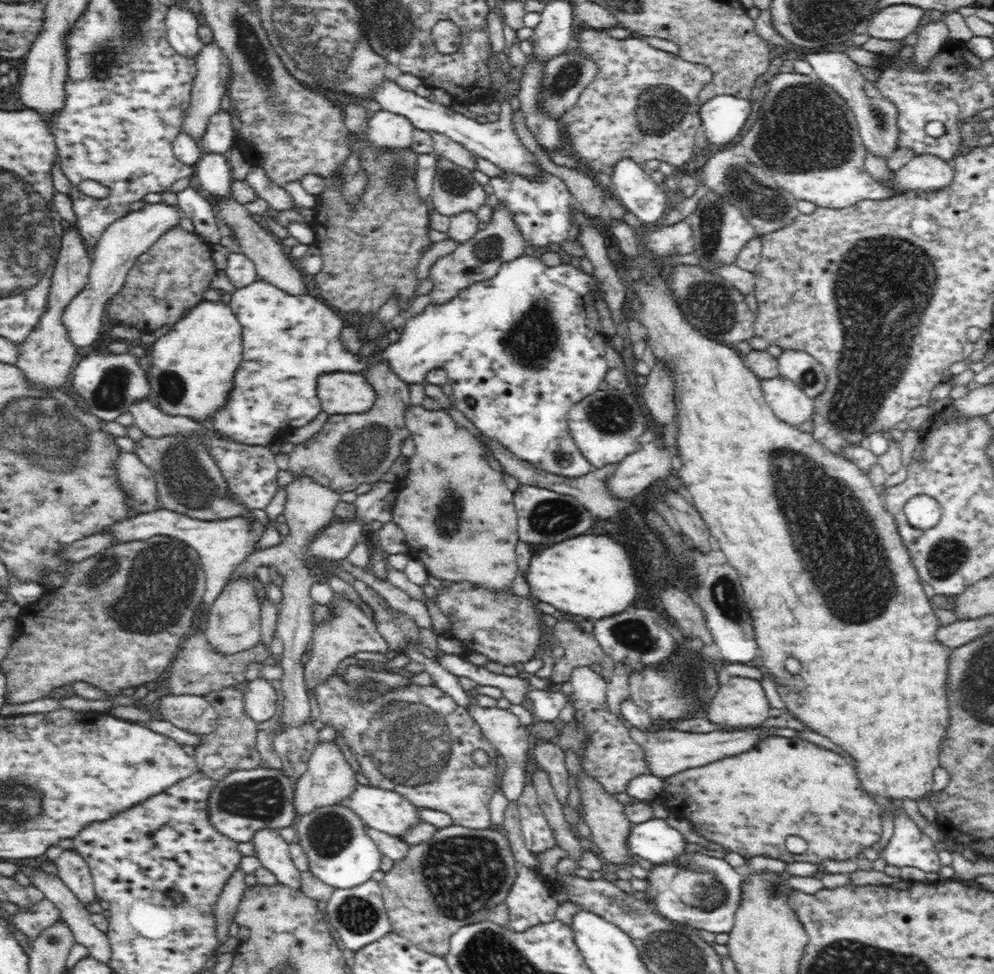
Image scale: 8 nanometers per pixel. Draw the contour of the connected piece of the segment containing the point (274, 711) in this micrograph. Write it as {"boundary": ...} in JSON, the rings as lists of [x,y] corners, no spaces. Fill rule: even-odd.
{"boundary":[[[255,675],[253,681],[248,681],[247,689],[243,692],[246,715],[256,724],[278,716],[279,700],[279,692],[261,675]]]}

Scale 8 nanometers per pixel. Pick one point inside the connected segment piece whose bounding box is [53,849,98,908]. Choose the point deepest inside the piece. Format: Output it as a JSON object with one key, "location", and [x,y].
{"location":[72,869]}

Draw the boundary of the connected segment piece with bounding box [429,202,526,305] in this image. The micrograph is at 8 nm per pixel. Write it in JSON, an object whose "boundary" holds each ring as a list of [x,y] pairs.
{"boundary":[[[499,202],[484,230],[479,230],[469,242],[458,245],[452,253],[434,262],[432,270],[429,270],[429,276],[432,276],[434,282],[432,302],[434,305],[444,305],[445,302],[453,300],[462,289],[469,288],[475,282],[491,279],[503,262],[510,262],[511,259],[524,255],[525,244],[512,213]]]}

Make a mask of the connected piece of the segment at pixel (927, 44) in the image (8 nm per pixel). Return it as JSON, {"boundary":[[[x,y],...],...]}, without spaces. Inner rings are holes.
{"boundary":[[[941,21],[930,22],[917,30],[917,41],[914,45],[914,58],[920,68],[928,67],[934,58],[949,40],[949,30],[946,23]]]}

